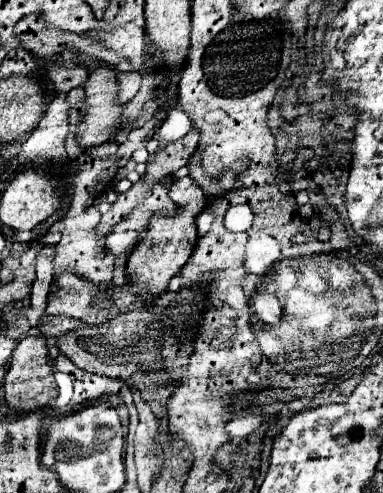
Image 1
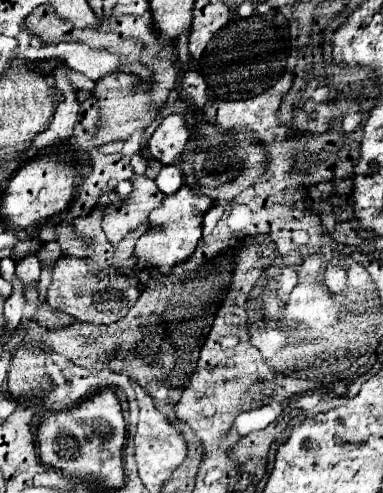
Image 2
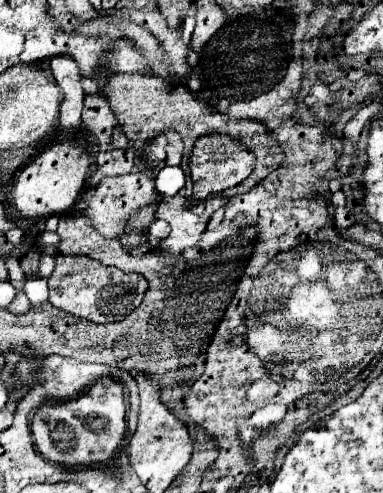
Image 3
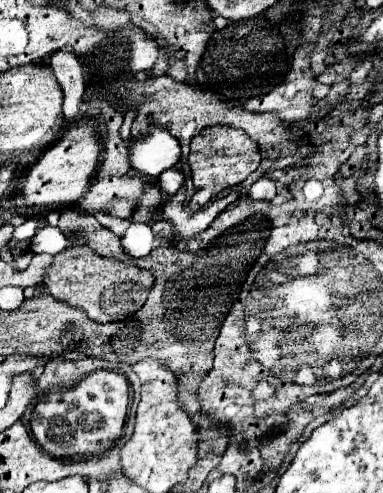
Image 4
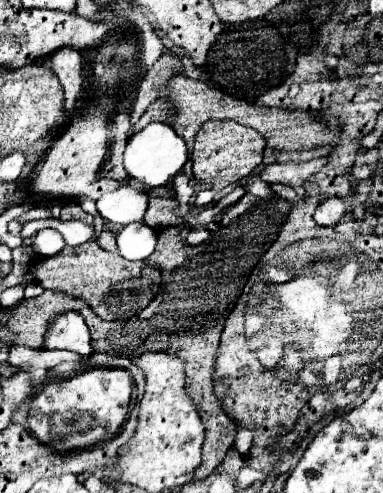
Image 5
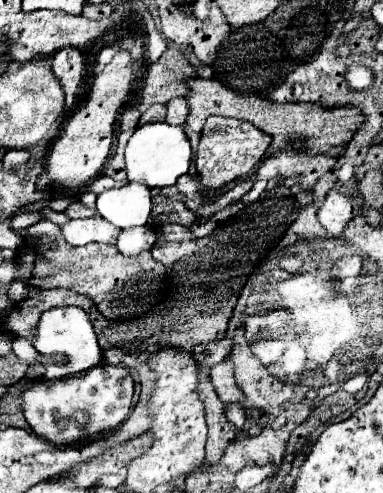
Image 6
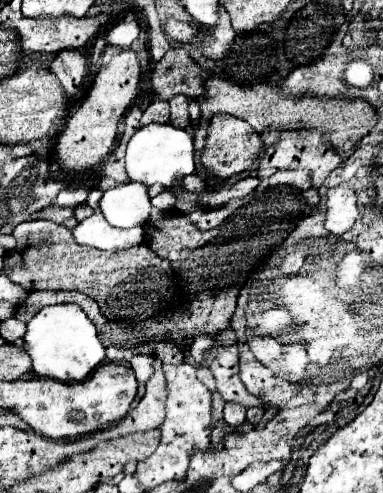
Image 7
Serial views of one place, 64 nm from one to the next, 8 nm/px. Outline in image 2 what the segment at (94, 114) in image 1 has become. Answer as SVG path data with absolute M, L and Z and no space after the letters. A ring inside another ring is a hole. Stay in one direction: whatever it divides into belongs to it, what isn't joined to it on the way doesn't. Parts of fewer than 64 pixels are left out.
M112 72L108 76L102 76L96 82L96 88L92 96L98 100L98 126L92 136L96 146L108 144L112 140L126 140L130 138L132 132L144 130L152 124L154 114L148 110L148 100L146 100L146 82L138 82L134 74L124 74L124 72Z

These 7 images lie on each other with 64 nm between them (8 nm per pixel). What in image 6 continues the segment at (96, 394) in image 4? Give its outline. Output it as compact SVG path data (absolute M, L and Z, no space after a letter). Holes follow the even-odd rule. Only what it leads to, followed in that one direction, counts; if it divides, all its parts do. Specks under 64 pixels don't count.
M96 366L84 376L48 380L22 390L22 408L32 432L50 444L66 446L86 442L92 436L112 434L128 416L134 394L132 372L126 366Z

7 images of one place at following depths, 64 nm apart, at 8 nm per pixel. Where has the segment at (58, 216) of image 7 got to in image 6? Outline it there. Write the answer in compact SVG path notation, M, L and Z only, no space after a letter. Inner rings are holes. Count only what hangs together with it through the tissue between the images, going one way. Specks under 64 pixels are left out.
M30 212L30 214L18 214L12 222L10 222L10 228L12 228L12 232L22 232L24 228L28 228L28 226L32 226L32 224L36 224L40 220L40 214L38 212Z

